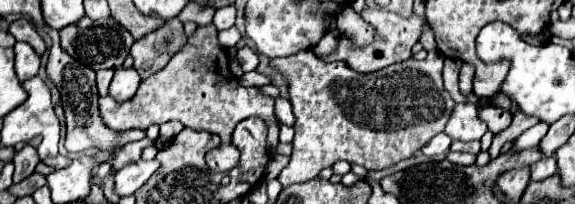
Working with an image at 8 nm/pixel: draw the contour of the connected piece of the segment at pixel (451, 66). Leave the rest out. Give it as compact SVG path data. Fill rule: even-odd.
M446 58L444 60L444 70L442 70L442 78L444 78L444 88L448 90L448 94L452 96L454 102L472 102L478 104L478 96L468 96L464 98L458 90L458 72L462 68L462 62L458 62L456 58Z

